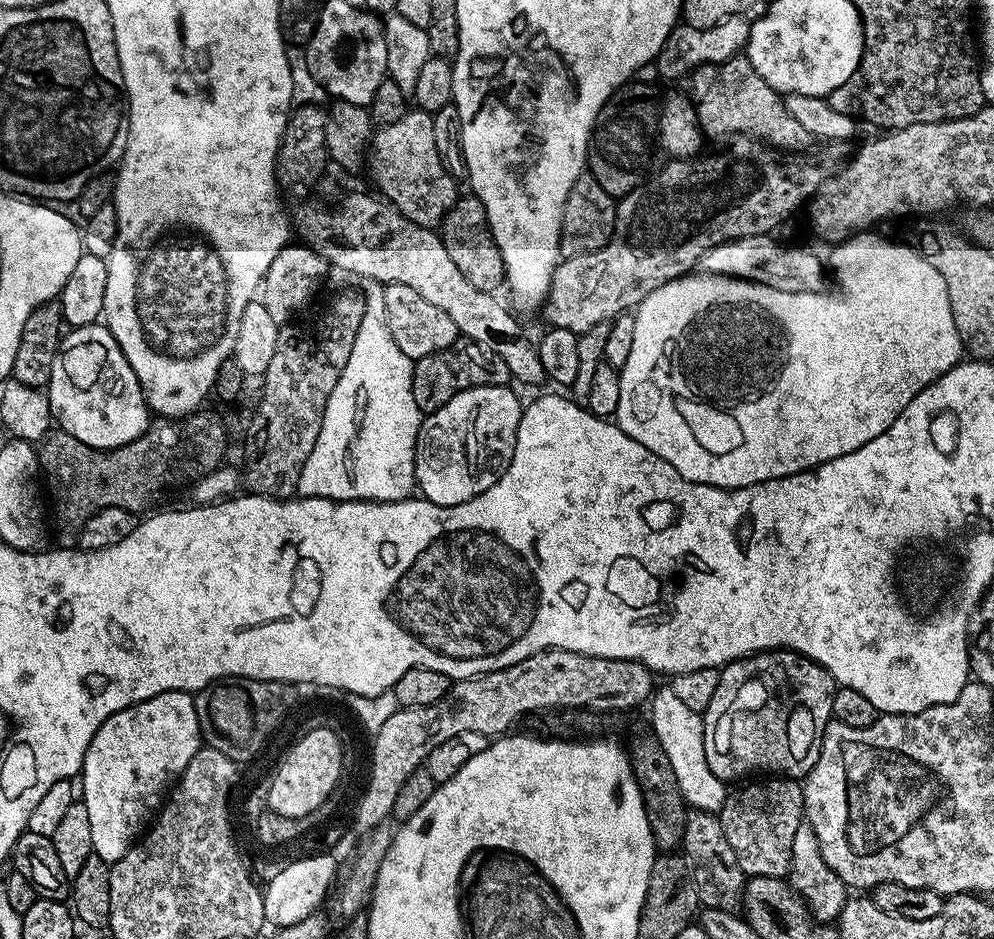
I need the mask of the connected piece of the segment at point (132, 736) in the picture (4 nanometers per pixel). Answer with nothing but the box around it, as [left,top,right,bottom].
[80,692,201,866]

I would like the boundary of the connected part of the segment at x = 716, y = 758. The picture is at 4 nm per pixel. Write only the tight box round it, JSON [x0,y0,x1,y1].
[704,650,834,782]

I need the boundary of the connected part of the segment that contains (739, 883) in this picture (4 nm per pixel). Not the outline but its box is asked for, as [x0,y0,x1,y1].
[682,811,746,912]

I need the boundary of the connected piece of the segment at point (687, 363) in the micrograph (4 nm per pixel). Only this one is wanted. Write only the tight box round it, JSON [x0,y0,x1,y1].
[614,234,962,488]

